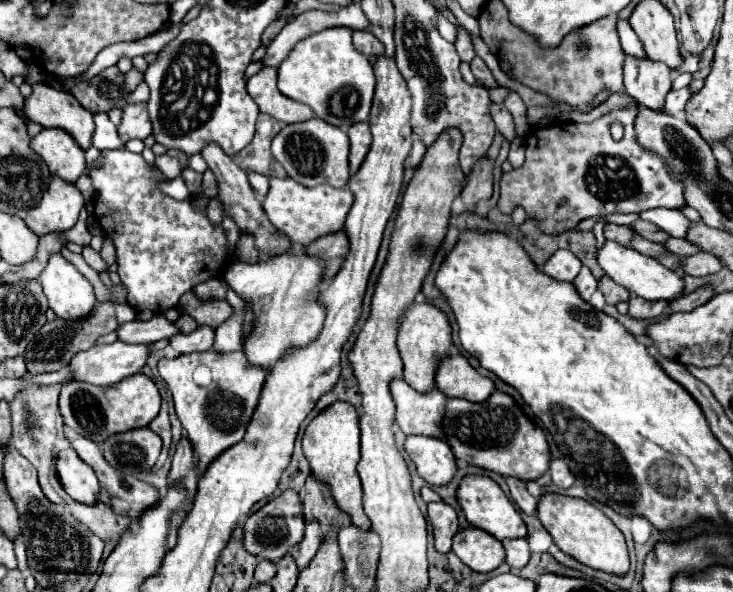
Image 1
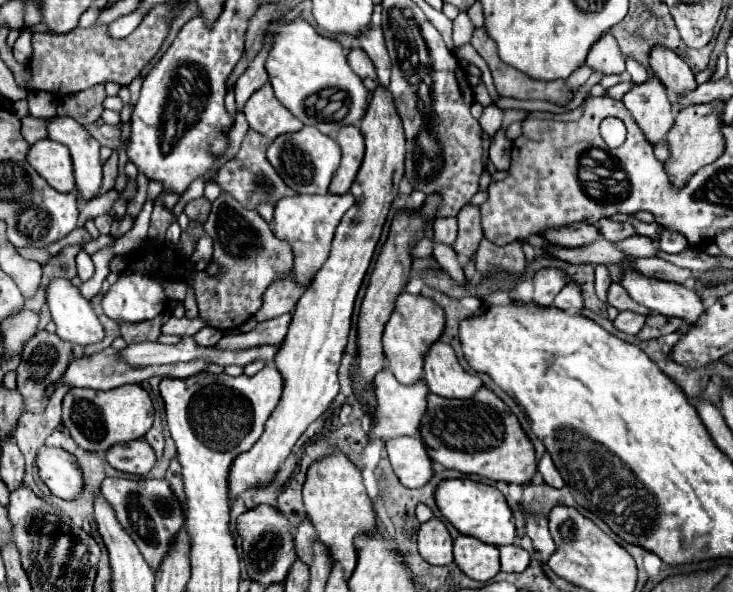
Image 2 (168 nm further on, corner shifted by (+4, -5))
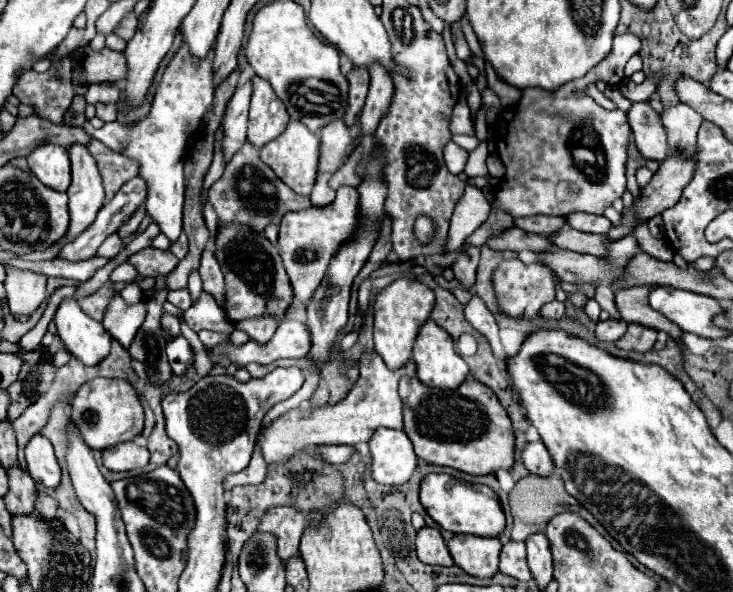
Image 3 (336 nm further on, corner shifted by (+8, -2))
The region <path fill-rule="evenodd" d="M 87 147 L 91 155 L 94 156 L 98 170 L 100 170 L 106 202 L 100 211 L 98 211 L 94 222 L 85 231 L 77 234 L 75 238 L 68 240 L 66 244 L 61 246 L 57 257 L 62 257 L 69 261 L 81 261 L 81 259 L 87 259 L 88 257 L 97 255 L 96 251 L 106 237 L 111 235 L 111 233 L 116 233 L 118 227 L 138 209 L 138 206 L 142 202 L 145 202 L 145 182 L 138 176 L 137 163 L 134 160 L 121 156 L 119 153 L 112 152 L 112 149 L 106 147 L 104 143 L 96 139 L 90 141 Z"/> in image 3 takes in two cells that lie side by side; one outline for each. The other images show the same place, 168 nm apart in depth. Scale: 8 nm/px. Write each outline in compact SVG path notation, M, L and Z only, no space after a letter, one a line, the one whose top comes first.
M93 139L87 147L100 170L106 201L112 200L124 183L138 176L137 163L134 160L112 152L101 141Z
M133 177L120 187L112 200L107 200L96 215L96 219L82 233L61 246L57 257L69 261L81 261L93 257L103 241L116 233L118 227L145 202L145 182Z

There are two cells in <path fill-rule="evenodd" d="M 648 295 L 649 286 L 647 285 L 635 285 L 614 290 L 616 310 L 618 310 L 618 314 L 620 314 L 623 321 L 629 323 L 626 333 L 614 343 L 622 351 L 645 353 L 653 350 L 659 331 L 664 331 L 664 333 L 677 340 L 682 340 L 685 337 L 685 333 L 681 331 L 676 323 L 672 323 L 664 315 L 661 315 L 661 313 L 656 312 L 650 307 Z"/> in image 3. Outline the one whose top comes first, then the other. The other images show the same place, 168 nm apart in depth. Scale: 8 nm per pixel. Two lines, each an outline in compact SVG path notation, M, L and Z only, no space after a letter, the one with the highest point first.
M635 285L614 290L614 299L616 310L623 319L629 324L638 323L646 327L654 328L659 331L664 331L673 339L682 340L685 337L676 325L668 318L656 312L648 304L649 286Z
M638 323L628 325L626 333L615 341L617 348L627 352L645 353L653 350L654 344L657 342L658 330Z

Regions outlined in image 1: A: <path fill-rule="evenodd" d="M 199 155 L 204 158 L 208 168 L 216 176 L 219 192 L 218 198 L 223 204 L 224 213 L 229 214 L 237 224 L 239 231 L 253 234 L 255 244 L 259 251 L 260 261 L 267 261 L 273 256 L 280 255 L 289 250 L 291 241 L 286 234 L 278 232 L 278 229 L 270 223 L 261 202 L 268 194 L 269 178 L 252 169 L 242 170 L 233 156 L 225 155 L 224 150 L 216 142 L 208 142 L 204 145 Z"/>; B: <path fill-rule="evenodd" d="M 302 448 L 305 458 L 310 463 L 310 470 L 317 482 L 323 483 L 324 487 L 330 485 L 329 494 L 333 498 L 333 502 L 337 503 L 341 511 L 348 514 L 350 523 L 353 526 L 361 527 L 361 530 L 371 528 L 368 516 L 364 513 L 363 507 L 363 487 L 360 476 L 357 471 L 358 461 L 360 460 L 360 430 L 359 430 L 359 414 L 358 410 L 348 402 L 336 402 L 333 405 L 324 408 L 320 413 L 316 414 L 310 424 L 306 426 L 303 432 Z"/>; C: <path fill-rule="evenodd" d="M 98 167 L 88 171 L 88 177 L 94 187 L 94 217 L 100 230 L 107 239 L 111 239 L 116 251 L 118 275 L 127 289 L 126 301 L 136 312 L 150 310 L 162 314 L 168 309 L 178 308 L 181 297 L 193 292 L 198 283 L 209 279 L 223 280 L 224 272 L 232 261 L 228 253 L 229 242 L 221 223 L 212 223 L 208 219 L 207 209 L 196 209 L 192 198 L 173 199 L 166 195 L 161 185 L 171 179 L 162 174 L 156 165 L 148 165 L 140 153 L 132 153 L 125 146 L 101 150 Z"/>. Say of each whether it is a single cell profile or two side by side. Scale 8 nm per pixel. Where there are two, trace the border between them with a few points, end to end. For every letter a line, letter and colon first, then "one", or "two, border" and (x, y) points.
A: two, border (245, 170), (249, 185), (261, 199)
B: one
C: one

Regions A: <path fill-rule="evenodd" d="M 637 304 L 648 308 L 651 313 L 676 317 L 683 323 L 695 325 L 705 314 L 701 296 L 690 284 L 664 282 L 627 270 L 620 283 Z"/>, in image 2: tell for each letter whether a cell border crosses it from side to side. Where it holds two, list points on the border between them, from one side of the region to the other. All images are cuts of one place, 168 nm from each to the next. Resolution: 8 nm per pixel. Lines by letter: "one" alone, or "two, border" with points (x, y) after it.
A: one

